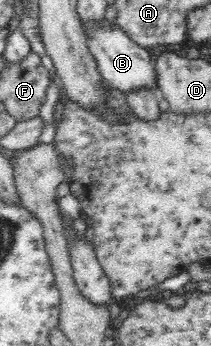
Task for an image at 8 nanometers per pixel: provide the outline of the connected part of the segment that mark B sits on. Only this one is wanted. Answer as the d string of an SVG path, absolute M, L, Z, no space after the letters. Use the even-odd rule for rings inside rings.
M81 17L81 32L85 36L85 49L96 64L97 71L104 80L127 95L130 89L136 87L152 87L156 90L153 60L146 49L133 43L132 39L122 31L122 28L110 20L85 21Z

